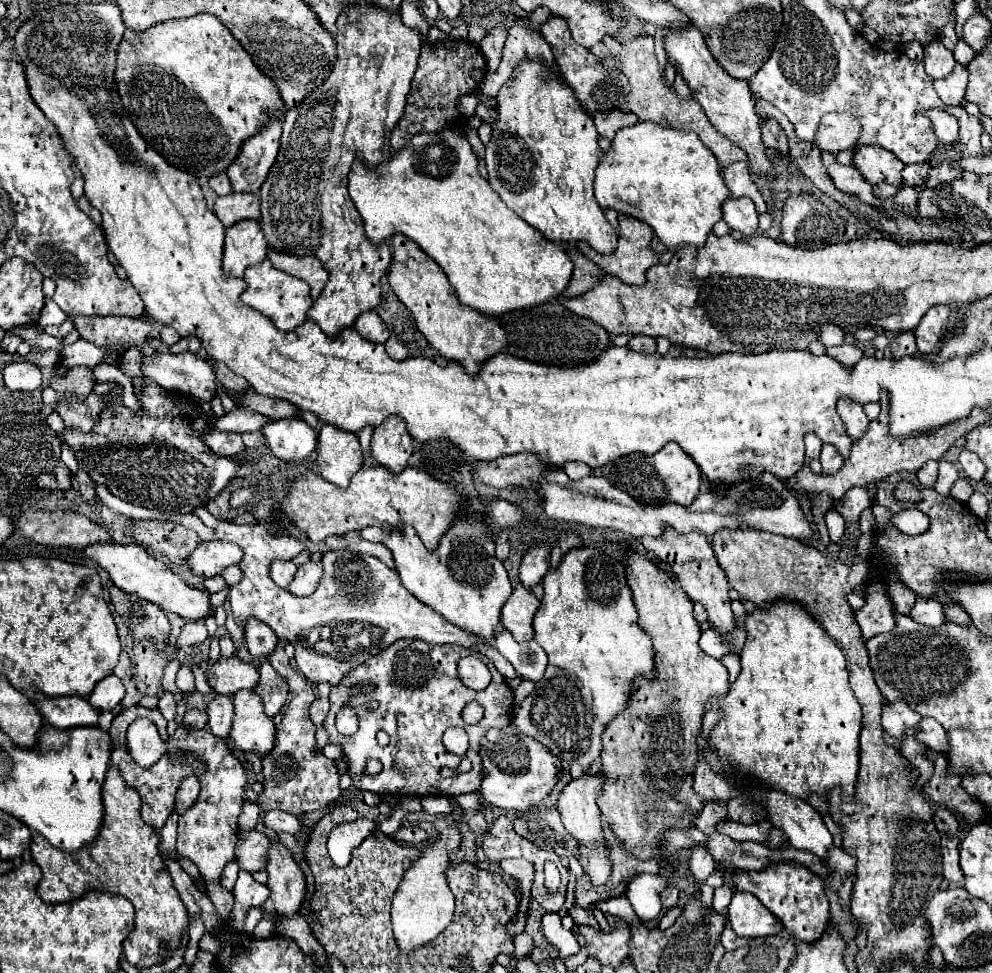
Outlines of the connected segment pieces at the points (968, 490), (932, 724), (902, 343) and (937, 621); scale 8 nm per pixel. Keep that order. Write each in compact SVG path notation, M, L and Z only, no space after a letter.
M954 485L952 491L950 491L950 495L952 495L956 501L960 501L960 503L968 503L968 499L970 499L972 493L974 493L974 489L972 489L970 485Z
M922 719L918 723L916 737L920 737L922 743L928 743L928 747L934 749L934 751L938 751L938 753L942 753L946 749L948 735L946 735L944 727L936 719Z
M904 331L900 333L894 343L890 343L890 353L894 359L902 359L904 355L914 355L916 349L916 341L914 341L914 333L912 331Z
M918 599L910 617L922 625L928 625L928 627L940 627L946 623L946 617L944 617L944 605L940 601L926 601L926 599Z

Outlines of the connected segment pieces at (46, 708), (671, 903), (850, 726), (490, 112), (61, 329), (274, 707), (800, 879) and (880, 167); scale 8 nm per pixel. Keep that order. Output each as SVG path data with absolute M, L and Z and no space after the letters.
M38 695L34 701L42 713L42 717L58 727L58 729L72 729L72 727L96 727L100 719L100 711L92 707L82 697L56 697L48 699Z
M668 885L662 893L660 893L660 899L662 899L662 905L666 909L670 907L676 907L676 901L678 901L678 889L674 885Z
M780 601L776 605L772 605L770 609L756 609L754 613L750 613L746 617L746 643L740 651L740 663L742 663L742 671L738 675L738 679L730 685L728 695L720 697L718 705L724 713L724 719L712 729L710 733L710 743L714 747L712 755L716 757L716 763L720 767L720 773L732 783L732 787L742 787L742 791L746 791L746 785L758 787L758 789L770 789L770 791L782 791L788 793L792 797L798 797L802 801L808 801L808 797L812 793L816 795L828 795L834 787L840 787L846 795L854 795L856 791L856 775L858 775L858 735L862 729L862 707L856 701L856 695L852 693L850 685L848 685L848 669L846 669L846 659L844 653L838 649L838 645L826 635L826 631L800 607L794 603L786 603Z
M480 103L480 105L476 107L476 115L478 115L478 117L484 121L484 123L494 125L494 123L496 123L496 115L498 115L498 111L496 111L494 107L488 107L488 105Z
M66 319L62 325L56 325L56 327L46 327L46 329L44 329L44 333L52 335L52 337L56 337L56 339L62 339L62 337L66 337L72 329L74 329L72 321L70 321L70 319Z
M268 661L260 665L258 673L260 673L260 679L258 679L256 687L254 687L254 693L258 693L260 699L264 701L264 711L266 711L266 715L268 715L268 717L274 717L274 715L282 709L282 705L284 705L284 701L286 701L288 685L286 685L286 681L272 669L272 665L270 665Z
M776 863L764 871L736 871L734 875L736 891L748 891L756 895L766 909L770 909L784 925L784 929L800 943L816 943L830 919L830 905L824 893L824 883L820 877L810 873L798 863Z
M858 145L854 149L854 159L852 165L862 173L862 177L870 183L870 185L878 185L882 181L892 183L892 185L900 185L902 183L902 169L904 163L894 157L894 153L876 147L876 145Z

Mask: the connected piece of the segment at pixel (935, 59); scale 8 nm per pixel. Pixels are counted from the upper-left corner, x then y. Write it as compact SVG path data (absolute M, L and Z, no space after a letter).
M932 41L924 47L924 67L932 79L944 79L956 65L952 51L948 51L940 41Z

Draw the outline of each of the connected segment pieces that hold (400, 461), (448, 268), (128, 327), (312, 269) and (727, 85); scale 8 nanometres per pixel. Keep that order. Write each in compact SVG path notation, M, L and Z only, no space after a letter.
M388 417L372 435L372 459L386 467L390 473L398 475L406 469L408 457L414 453L416 445L406 431L400 417Z
M460 127L444 129L442 133L420 133L404 151L376 169L368 169L362 161L356 161L348 175L348 193L362 215L366 235L372 243L382 243L396 233L406 235L444 269L458 299L486 317L502 317L516 309L552 301L562 295L568 279L572 279L568 253L508 209L490 183L480 177L478 159Z
M76 317L74 325L82 339L100 345L100 347L122 347L128 349L132 345L140 347L148 355L152 353L146 347L146 335L150 331L150 323L144 319L130 317Z
M270 251L268 259L276 269L306 281L312 289L312 299L318 299L318 295L328 283L328 271L322 267L322 263L316 257L292 257L278 251Z
M688 25L684 29L670 29L664 35L664 51L670 59L670 63L678 69L678 73L684 77L686 85L692 91L692 97L700 103L710 123L726 135L732 143L742 147L748 153L750 169L754 173L766 175L772 167L766 155L766 147L760 139L760 117L754 111L754 97L748 91L746 81L738 81L730 77L712 57L708 47L704 45L704 39L700 37L700 31L694 25Z

